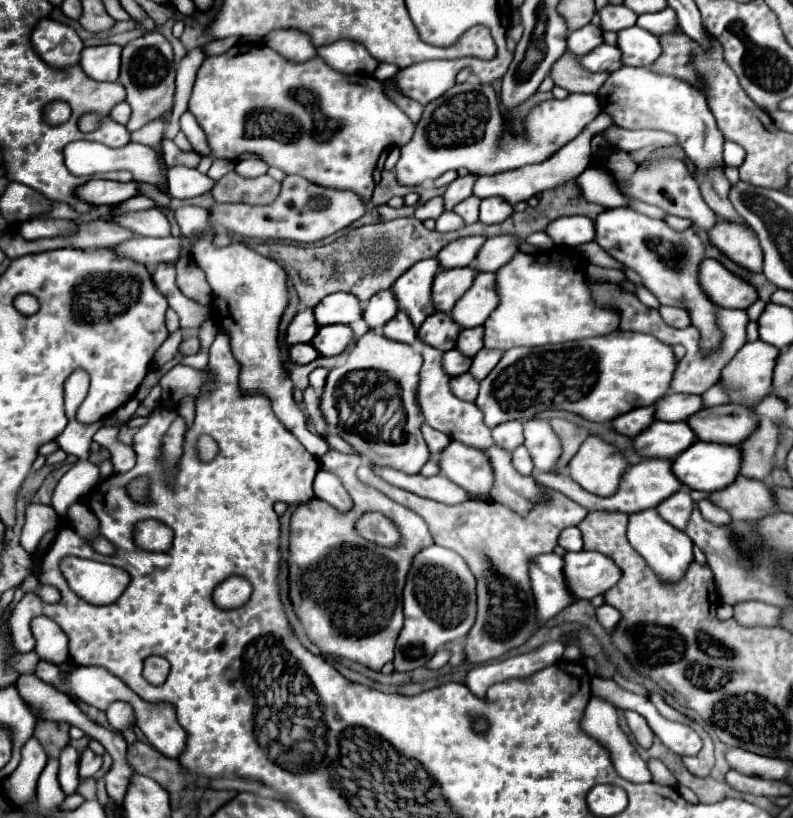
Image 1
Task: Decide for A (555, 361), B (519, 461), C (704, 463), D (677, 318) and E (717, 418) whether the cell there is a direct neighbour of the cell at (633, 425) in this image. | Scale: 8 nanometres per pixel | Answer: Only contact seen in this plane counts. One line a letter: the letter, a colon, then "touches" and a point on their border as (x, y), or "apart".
A: touches (632, 410)
B: apart
C: apart
D: apart
E: apart

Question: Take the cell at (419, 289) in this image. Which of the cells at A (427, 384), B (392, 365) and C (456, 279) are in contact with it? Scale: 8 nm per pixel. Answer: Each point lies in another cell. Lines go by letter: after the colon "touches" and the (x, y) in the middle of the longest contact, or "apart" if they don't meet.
A: apart
B: apart
C: touches (431, 290)

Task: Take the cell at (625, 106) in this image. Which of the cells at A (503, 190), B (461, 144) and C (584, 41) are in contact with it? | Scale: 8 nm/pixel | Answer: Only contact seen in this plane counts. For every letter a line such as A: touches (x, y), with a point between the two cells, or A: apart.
A: touches (608, 115)
B: touches (598, 102)
C: apart

